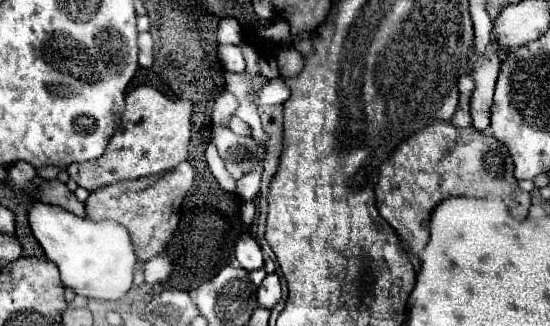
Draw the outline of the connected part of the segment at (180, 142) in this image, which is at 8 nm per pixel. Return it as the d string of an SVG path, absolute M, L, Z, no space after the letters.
M136 87L126 97L126 109L122 113L120 127L110 139L104 155L94 161L70 165L68 175L86 191L94 191L118 181L166 173L168 169L174 169L178 163L188 159L188 143L192 133L190 117L190 101L170 101L152 87Z

